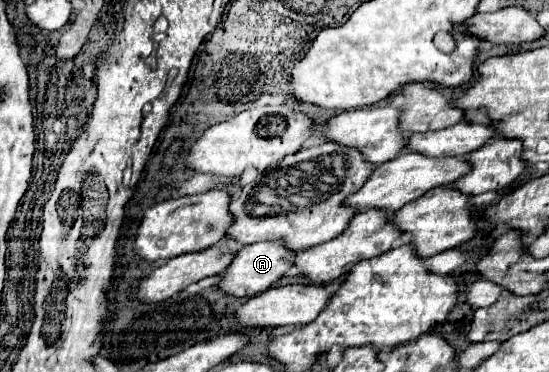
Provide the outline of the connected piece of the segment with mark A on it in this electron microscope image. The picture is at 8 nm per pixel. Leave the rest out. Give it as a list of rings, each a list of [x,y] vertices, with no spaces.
[[[257,242],[251,246],[243,246],[235,252],[235,260],[231,266],[223,272],[223,278],[219,282],[221,290],[233,296],[255,296],[265,290],[269,290],[273,284],[277,284],[279,278],[295,264],[295,254],[293,250],[287,250],[283,242]]]

